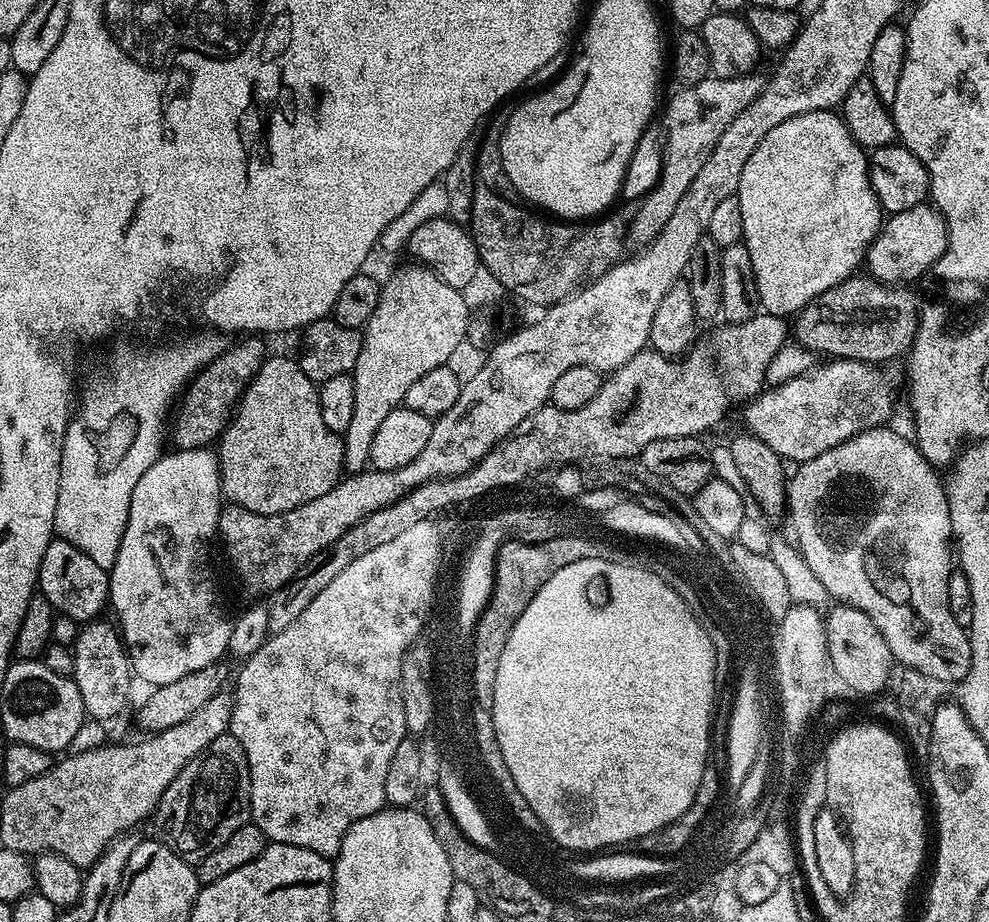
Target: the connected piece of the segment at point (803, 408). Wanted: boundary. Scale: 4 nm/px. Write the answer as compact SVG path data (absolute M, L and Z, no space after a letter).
M833 359L831 362L820 362L800 376L790 378L790 382L782 382L769 387L747 405L744 420L747 431L753 432L770 450L784 457L785 461L803 462L818 458L818 454L826 454L834 446L846 442L859 432L868 428L878 428L889 423L888 415L892 412L892 388L884 381L879 367L865 364L863 360Z

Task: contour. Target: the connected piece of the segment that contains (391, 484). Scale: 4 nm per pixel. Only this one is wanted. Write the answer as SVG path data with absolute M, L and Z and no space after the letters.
M365 470L345 475L339 484L322 494L322 498L314 498L314 502L306 502L277 516L254 514L254 510L229 503L220 514L218 540L224 543L224 552L241 582L252 592L271 594L278 591L308 559L318 554L318 550L346 534L350 526L374 510L395 502L392 492L396 492L396 480L392 480L392 476L371 476Z

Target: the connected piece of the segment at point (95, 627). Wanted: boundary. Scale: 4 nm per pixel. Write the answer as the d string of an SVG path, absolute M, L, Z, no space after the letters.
M88 622L77 631L72 648L74 670L71 677L82 694L85 713L91 719L111 722L128 704L134 673L128 659L128 650L117 629L101 622Z

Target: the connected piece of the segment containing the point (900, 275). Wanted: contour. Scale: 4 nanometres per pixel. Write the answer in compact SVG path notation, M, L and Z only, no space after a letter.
M925 202L918 206L910 206L910 210L893 212L880 225L880 233L872 239L866 253L866 272L880 284L904 286L908 280L916 280L925 275L934 265L939 264L944 251L948 249L948 227L944 215L931 203Z

